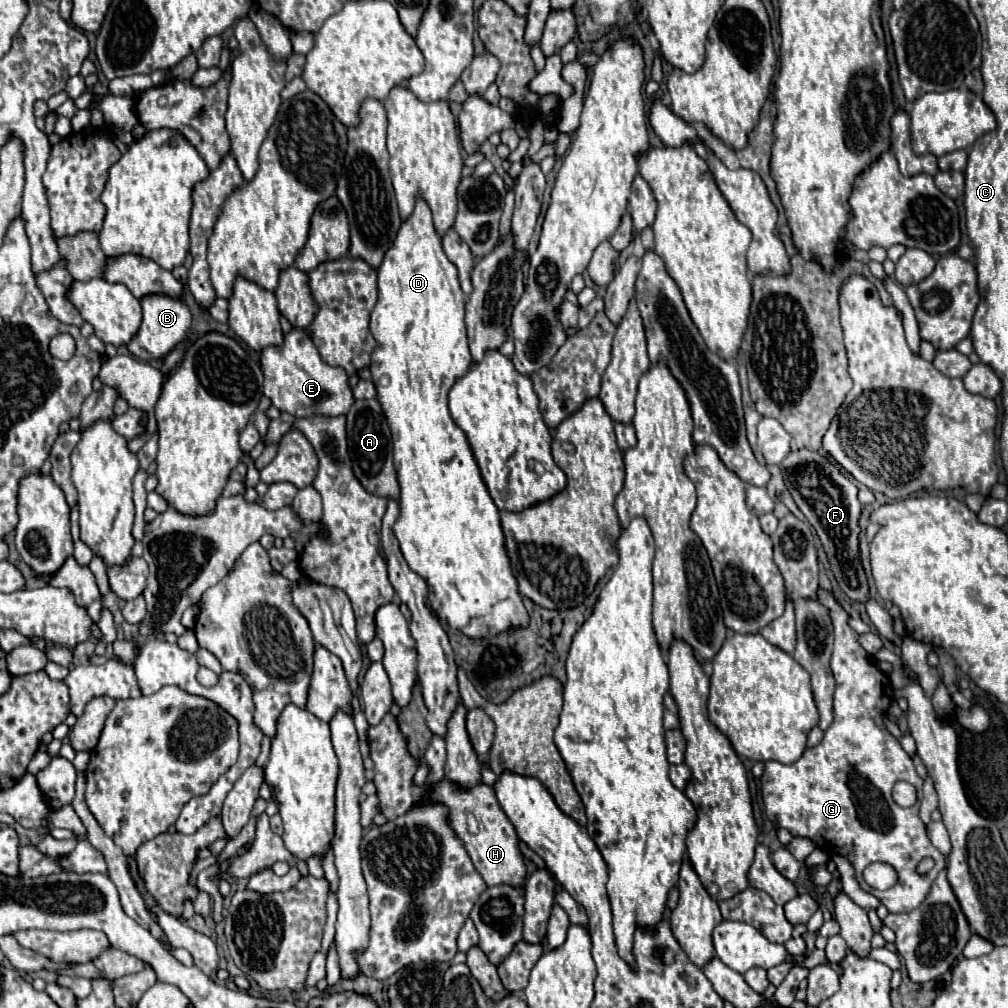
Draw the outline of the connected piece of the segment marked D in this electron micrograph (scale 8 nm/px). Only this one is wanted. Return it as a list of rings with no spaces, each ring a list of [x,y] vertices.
[[[417,197],[413,213],[401,223],[377,273],[379,299],[371,313],[369,329],[379,343],[379,349],[373,351],[369,369],[377,387],[377,399],[393,433],[393,459],[401,487],[401,515],[393,531],[401,545],[401,553],[411,571],[427,581],[429,603],[435,615],[447,625],[463,631],[467,637],[489,637],[507,627],[525,625],[527,611],[505,553],[499,509],[483,483],[465,433],[455,425],[447,407],[451,385],[457,377],[465,375],[471,365],[465,331],[467,297],[461,289],[457,267],[441,247],[441,237],[433,227],[431,209],[423,197]]]

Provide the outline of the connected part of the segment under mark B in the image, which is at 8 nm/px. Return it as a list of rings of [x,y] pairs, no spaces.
[[[145,295],[141,299],[141,309],[143,309],[143,321],[135,337],[127,343],[127,349],[143,359],[143,361],[155,361],[167,355],[177,343],[185,339],[185,333],[191,325],[191,313],[189,307],[179,299],[171,295]]]

